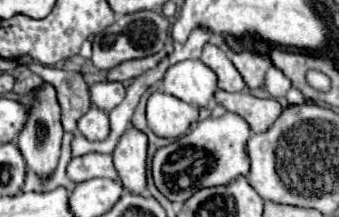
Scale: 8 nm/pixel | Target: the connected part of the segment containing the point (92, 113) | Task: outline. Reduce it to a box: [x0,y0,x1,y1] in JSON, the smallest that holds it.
[78,107,110,141]

